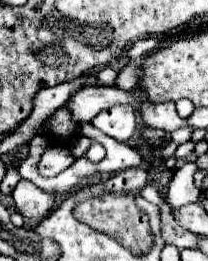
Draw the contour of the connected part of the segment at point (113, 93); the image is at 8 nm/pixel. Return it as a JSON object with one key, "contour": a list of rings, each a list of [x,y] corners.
{"contour":[[[88,85],[82,87],[66,101],[66,109],[76,123],[88,123],[96,117],[102,109],[118,105],[118,103],[134,103],[138,97],[138,89],[134,91],[120,91],[116,87],[102,87],[102,85]]]}

